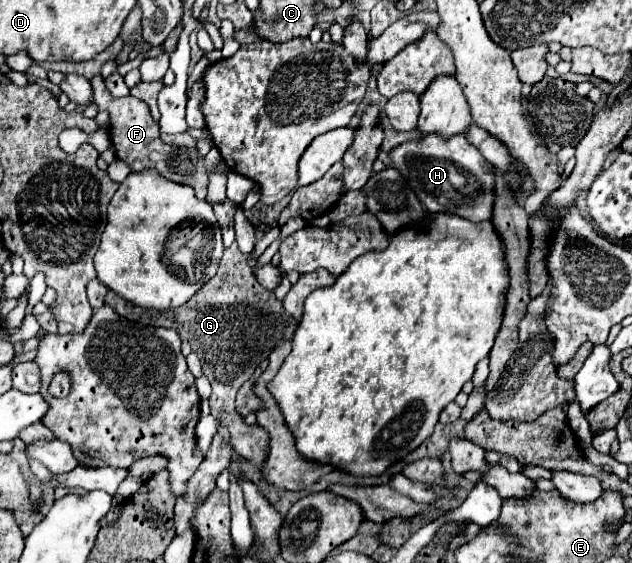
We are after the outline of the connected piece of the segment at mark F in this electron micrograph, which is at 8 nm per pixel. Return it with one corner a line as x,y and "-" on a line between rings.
93,77
91,81
93,85
93,99
97,103
97,107
105,109
111,113
111,143
117,151
117,157
123,159
125,163
129,163
129,167
133,171
143,171
147,167
157,169
165,179
175,181
175,183
183,183
195,189
197,199
205,199
207,197
207,171
205,171
205,163
203,157
197,153
195,147
173,147
167,145
159,139
159,125
157,121
151,117
149,107
145,103
141,103
135,97
123,97
123,99
115,99
111,97
111,93
107,91
105,83
101,81
101,77

